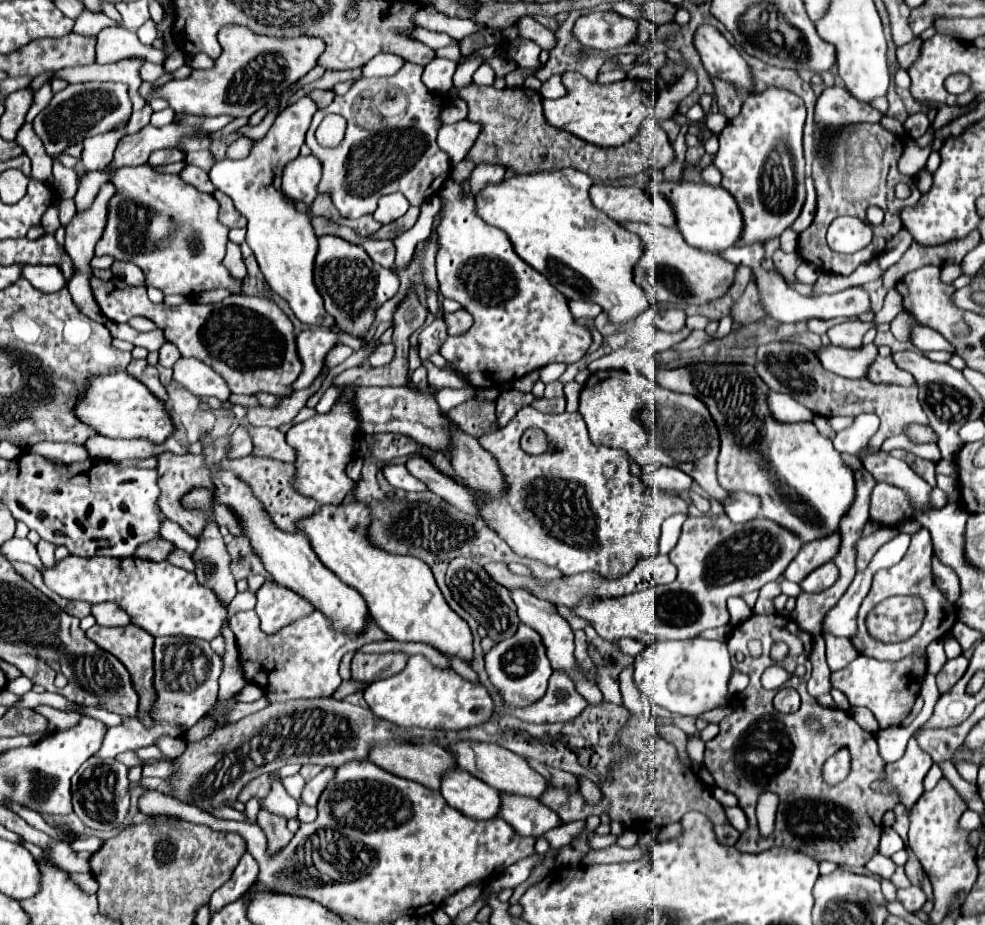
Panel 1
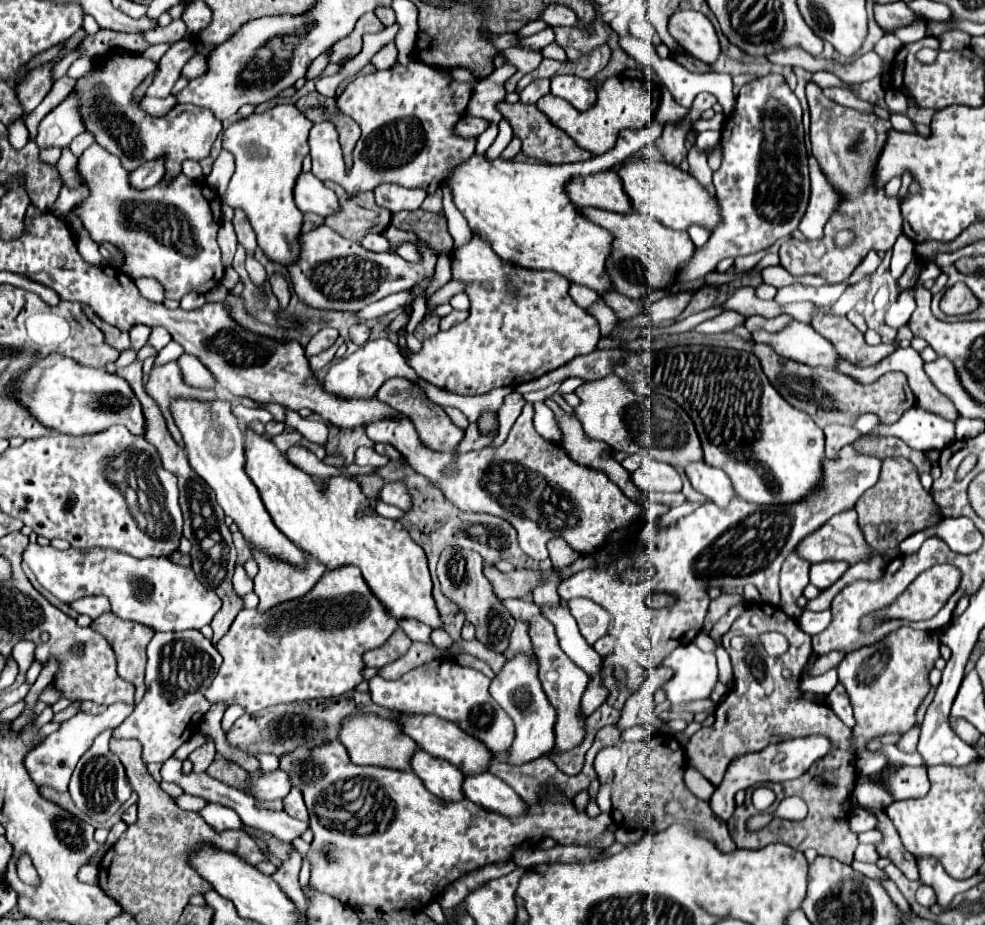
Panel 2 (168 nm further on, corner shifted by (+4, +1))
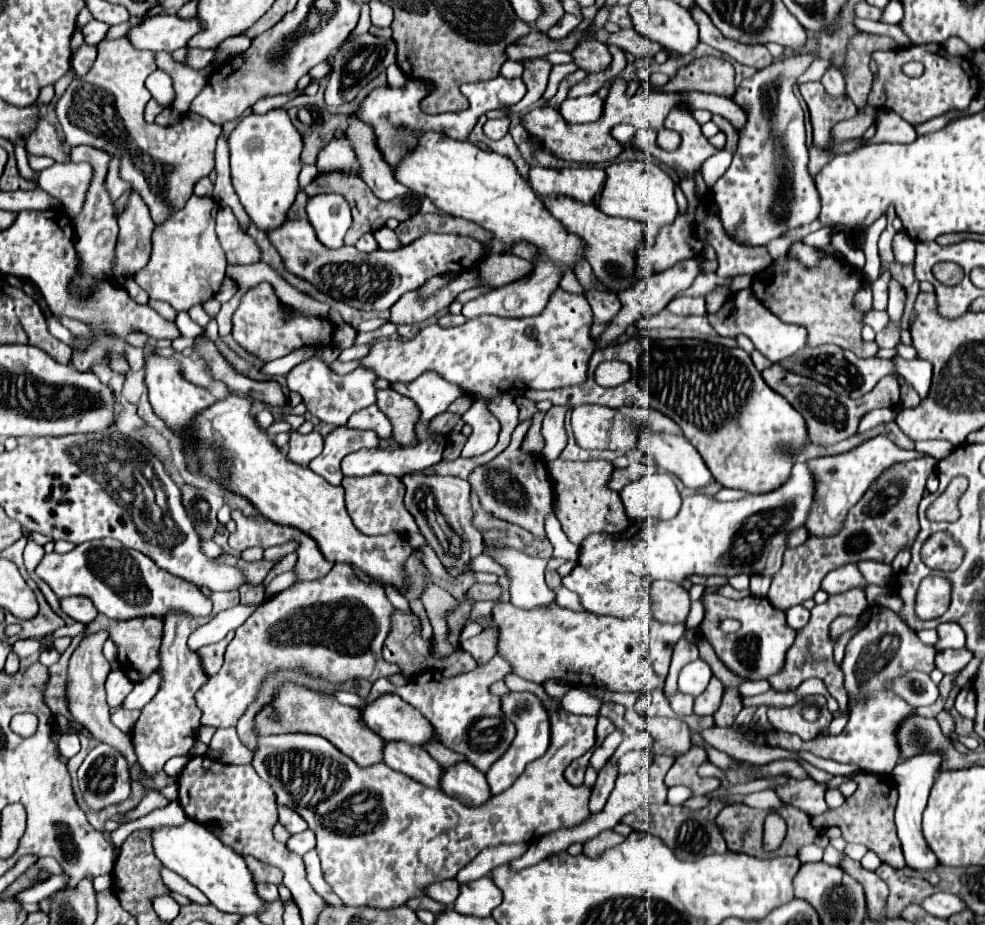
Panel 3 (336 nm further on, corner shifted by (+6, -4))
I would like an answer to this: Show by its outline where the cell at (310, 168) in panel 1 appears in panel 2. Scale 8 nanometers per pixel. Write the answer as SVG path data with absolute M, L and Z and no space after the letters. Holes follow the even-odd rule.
M303 172L295 186L295 204L301 212L313 212L317 216L333 216L341 210L339 198L333 190L325 188L311 172Z

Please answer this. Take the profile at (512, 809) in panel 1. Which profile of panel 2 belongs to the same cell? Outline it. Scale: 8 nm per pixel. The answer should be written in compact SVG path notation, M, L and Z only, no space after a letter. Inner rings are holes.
M491 772L465 776L461 790L463 796L473 804L479 804L489 812L497 812L503 816L521 816L521 812L525 812L527 808L523 798L517 796L513 788L509 788L503 780L499 780Z

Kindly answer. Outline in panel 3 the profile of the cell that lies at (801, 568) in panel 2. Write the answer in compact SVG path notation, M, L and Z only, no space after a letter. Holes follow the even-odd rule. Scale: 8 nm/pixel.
M923 457L915 461L895 463L885 469L867 489L863 499L849 511L845 527L839 535L829 539L809 537L803 545L791 547L785 551L783 567L777 575L773 575L771 589L767 599L781 611L799 605L805 599L811 599L815 591L821 587L821 579L847 563L859 563L863 559L875 559L883 563L891 563L895 555L913 543L913 537L919 533L917 505L925 491L925 481L929 473L935 469L937 461L933 457Z

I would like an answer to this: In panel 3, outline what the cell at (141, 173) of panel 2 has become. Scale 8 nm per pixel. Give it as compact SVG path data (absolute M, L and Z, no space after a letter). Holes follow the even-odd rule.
M131 191L127 209L123 209L117 219L119 237L115 245L113 275L125 277L127 273L135 273L147 265L151 255L153 221L147 213L147 205L143 205L143 199L135 191Z

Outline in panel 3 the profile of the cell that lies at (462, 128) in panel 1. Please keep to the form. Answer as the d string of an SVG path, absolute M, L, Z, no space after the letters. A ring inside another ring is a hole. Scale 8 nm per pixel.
M503 117L503 119L487 119L487 123L483 125L483 133L489 139L501 139L507 131L509 131L509 119L507 117Z

